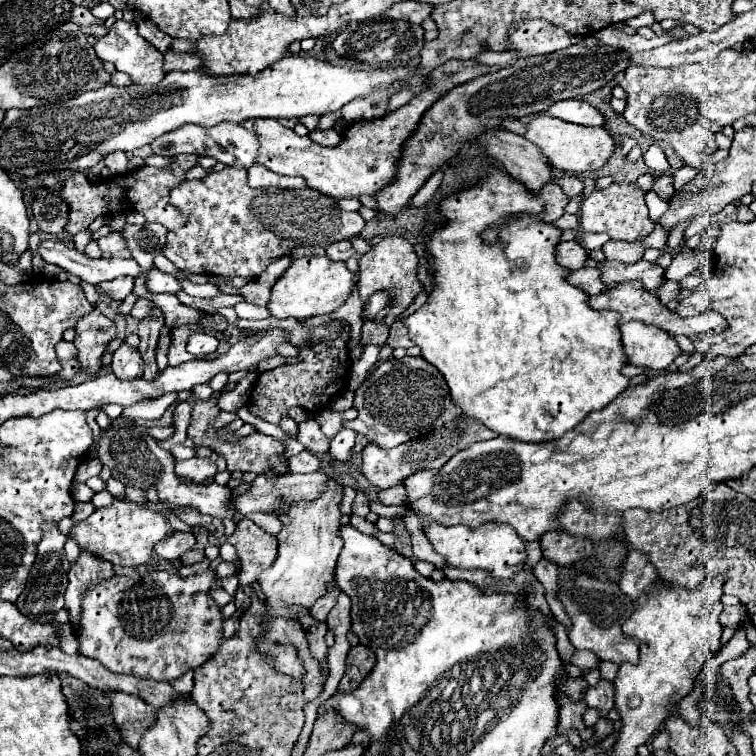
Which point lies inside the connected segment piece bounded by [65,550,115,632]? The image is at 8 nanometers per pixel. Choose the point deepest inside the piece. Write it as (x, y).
(87, 571)

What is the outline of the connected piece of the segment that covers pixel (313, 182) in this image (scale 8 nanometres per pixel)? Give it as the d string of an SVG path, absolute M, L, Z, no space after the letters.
M449 60L429 74L425 90L405 106L371 122L347 124L343 130L343 142L335 148L319 146L309 136L297 136L291 128L285 128L273 118L249 118L241 122L241 126L257 136L259 152L255 162L267 170L283 176L303 176L309 188L319 190L331 198L359 198L359 194L373 196L377 190L387 186L397 172L395 164L401 156L403 144L417 128L425 110L453 86L469 82L487 72L491 72L491 66L477 64L475 60Z

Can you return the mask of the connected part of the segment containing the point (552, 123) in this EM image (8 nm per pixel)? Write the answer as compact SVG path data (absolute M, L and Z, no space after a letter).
M537 116L527 124L525 138L541 148L541 152L549 158L549 164L559 170L569 172L593 172L607 164L611 154L615 152L615 140L603 126L591 128L581 124L571 124L565 120L557 120L551 116Z

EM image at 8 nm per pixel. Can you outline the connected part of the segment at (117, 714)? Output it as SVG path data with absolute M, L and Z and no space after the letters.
M107 692L107 694L109 698L113 698L109 716L113 716L117 726L121 728L123 740L137 750L141 736L157 720L157 708L149 706L139 696L133 694L125 694L125 692Z

